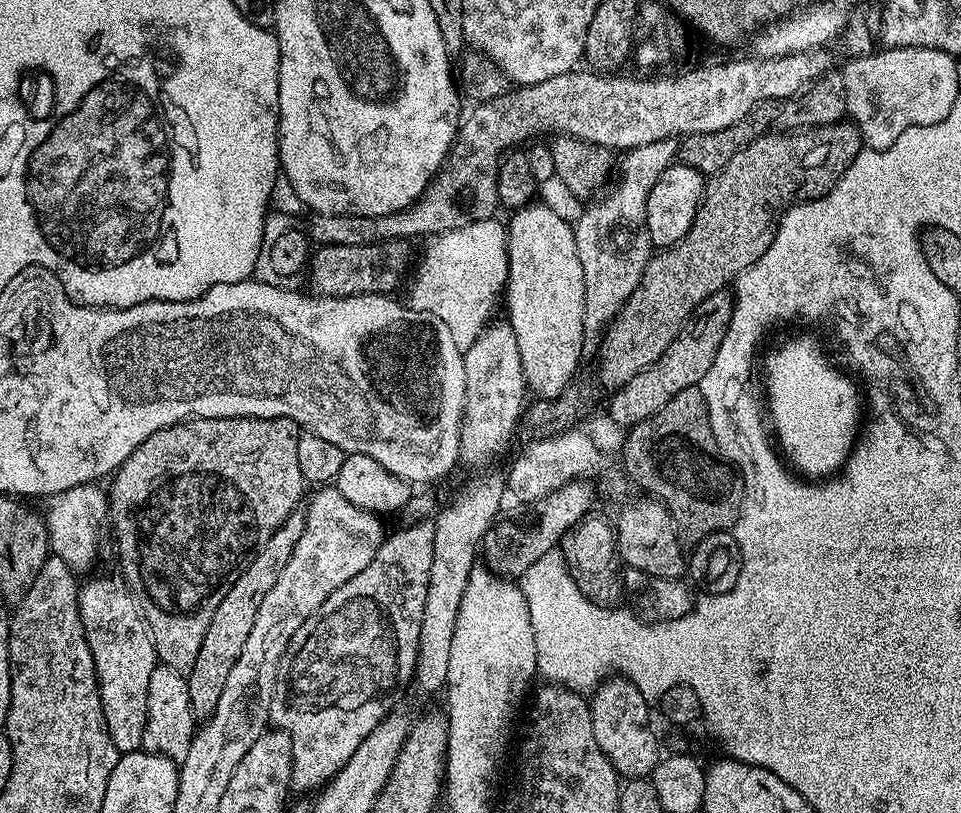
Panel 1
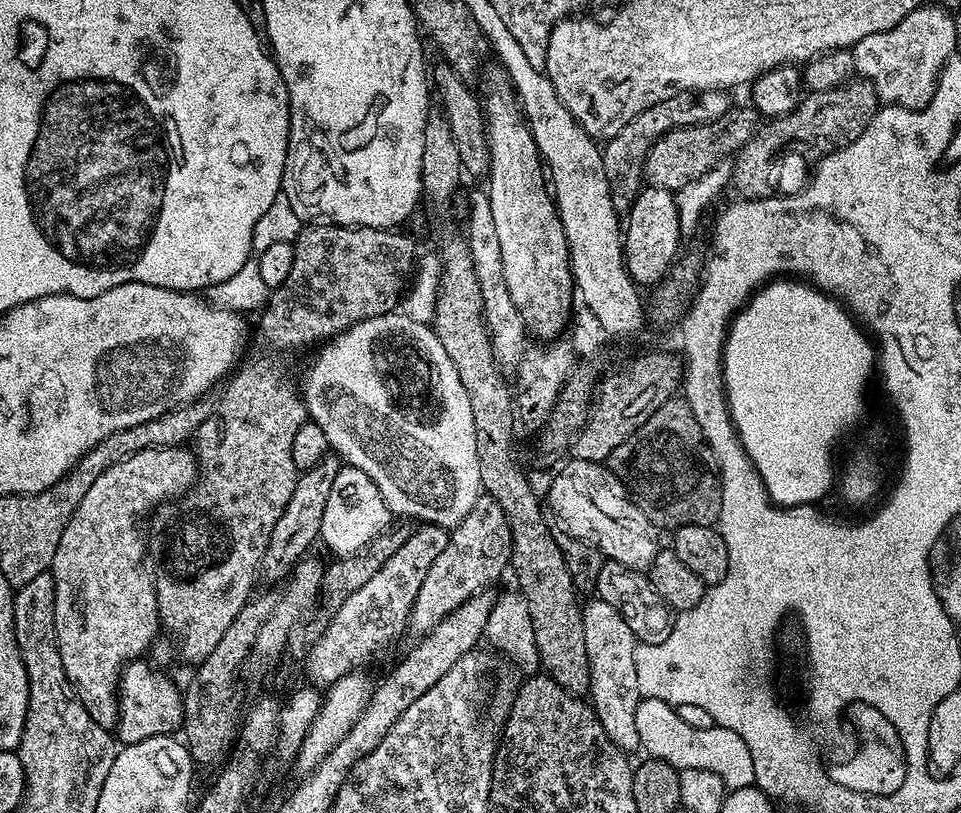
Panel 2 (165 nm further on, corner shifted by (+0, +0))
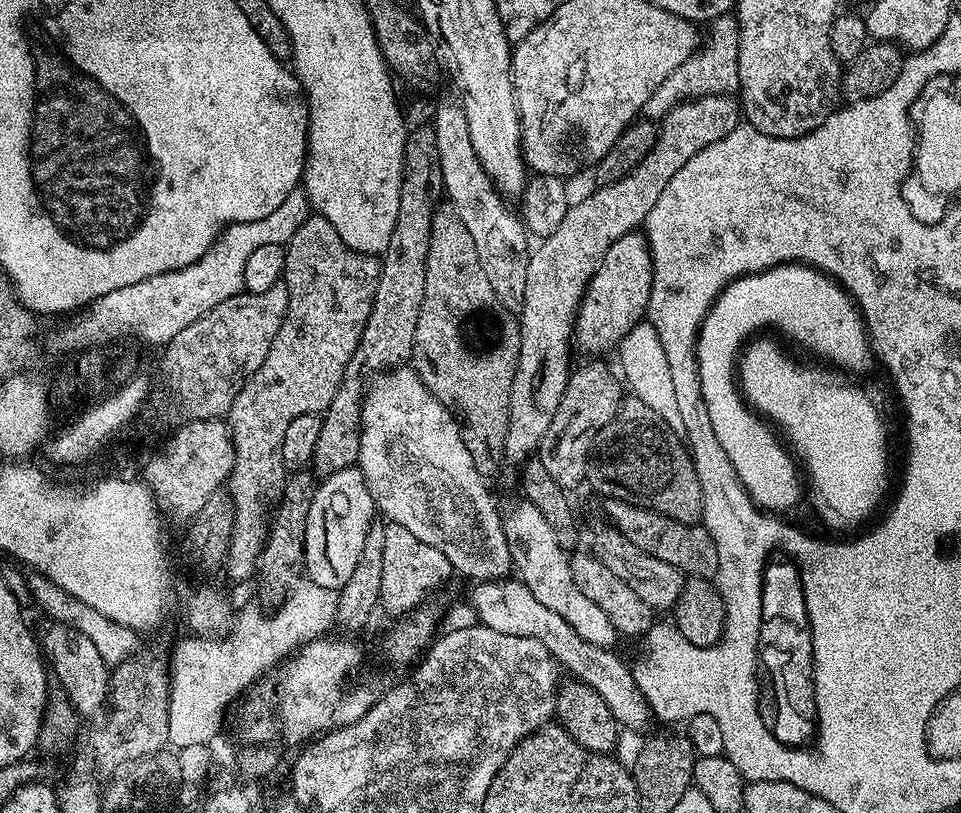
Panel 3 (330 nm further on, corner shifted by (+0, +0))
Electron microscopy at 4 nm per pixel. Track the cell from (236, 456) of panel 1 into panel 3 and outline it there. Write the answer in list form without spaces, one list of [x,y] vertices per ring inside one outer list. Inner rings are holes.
[[[319,214],[309,215],[308,220],[294,230],[290,243],[284,248],[282,282],[288,288],[286,318],[282,318],[274,342],[270,342],[266,362],[262,362],[262,366],[258,366],[256,373],[242,386],[226,417],[234,446],[234,466],[226,481],[226,491],[236,508],[236,525],[226,561],[228,576],[232,580],[244,580],[251,572],[253,575],[257,571],[266,539],[266,520],[260,517],[260,508],[279,493],[286,475],[282,462],[282,434],[286,434],[286,426],[290,426],[294,418],[302,414],[322,414],[330,406],[366,326],[379,277],[380,260],[347,248],[338,238],[334,226]]]

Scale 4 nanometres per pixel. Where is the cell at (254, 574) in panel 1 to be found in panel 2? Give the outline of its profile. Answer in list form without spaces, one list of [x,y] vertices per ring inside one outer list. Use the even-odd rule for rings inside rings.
[[[329,454],[318,462],[318,466],[310,466],[310,470],[299,473],[296,477],[294,494],[290,494],[290,502],[286,502],[286,510],[282,510],[282,518],[274,522],[274,534],[270,534],[270,542],[266,542],[266,554],[262,554],[259,575],[268,580],[283,581],[291,573],[299,560],[309,555],[308,547],[320,540],[322,513],[326,511],[326,502],[330,498],[330,490],[334,487],[334,478],[340,473],[342,461],[339,456]]]

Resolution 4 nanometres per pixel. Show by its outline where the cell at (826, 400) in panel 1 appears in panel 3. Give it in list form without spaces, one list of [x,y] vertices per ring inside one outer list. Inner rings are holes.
[[[799,262],[779,264],[777,268],[753,272],[751,276],[742,276],[739,280],[732,281],[724,287],[724,291],[706,314],[700,327],[700,337],[696,340],[696,357],[700,363],[702,398],[706,398],[706,410],[710,410],[710,423],[714,425],[714,434],[718,434],[718,442],[722,442],[722,450],[726,450],[726,458],[730,458],[753,504],[769,513],[780,514],[783,513],[783,508],[792,508],[800,500],[802,476],[798,471],[797,461],[793,453],[782,443],[781,437],[761,417],[751,412],[748,405],[736,400],[736,392],[732,392],[732,352],[736,352],[736,344],[740,344],[740,336],[747,336],[760,327],[776,328],[780,335],[791,341],[793,345],[801,349],[809,348],[814,355],[821,356],[816,358],[848,374],[866,371],[871,364],[874,364],[874,353],[868,339],[868,329],[864,326],[864,317],[861,316],[851,295],[845,292],[831,276]]]

